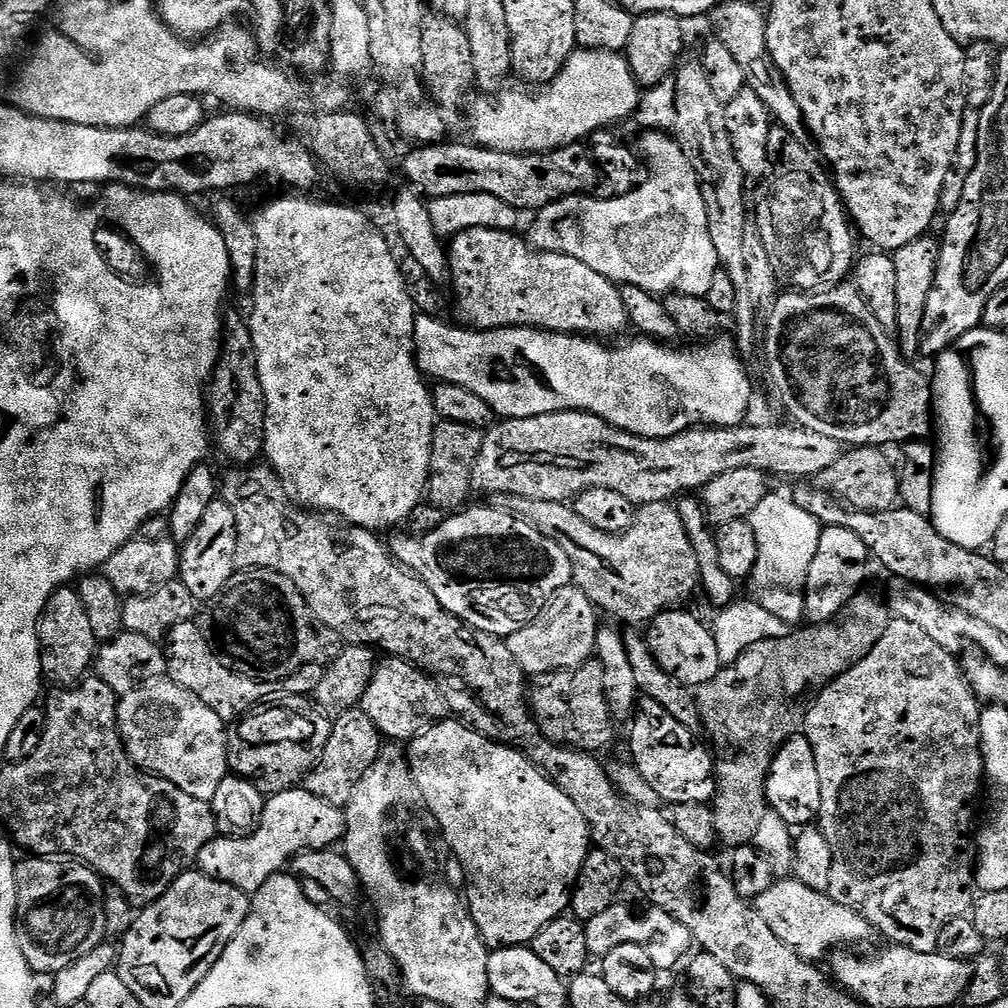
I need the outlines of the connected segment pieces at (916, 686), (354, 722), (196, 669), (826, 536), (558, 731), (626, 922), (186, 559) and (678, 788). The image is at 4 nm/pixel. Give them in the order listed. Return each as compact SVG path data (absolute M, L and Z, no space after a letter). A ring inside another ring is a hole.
M893 618L890 626L886 626L886 634L882 634L882 638L878 638L878 646L874 646L874 650L870 650L870 654L866 654L866 658L862 658L862 662L858 662L850 670L846 670L834 682L830 682L816 696L812 704L808 708L808 713L804 716L804 727L802 735L808 739L810 746L814 746L814 762L818 762L818 782L822 785L822 806L818 817L818 826L826 834L826 838L830 842L830 850L834 854L834 870L830 870L830 890L827 892L830 898L834 898L834 902L842 902L842 906L850 906L850 910L854 910L862 918L866 918L866 922L872 924L873 929L877 933L880 932L893 945L901 948L909 948L910 950L918 950L919 952L934 952L938 946L938 938L942 934L942 930L946 926L946 922L950 922L959 916L968 916L974 907L974 893L976 887L976 849L974 847L974 825L976 820L976 795L981 795L982 789L985 787L984 778L984 755L980 749L980 713L982 711L982 701L976 697L972 687L968 685L968 677L964 674L964 669L960 666L960 661L955 655L946 650L942 650L942 646L938 646L938 642L934 642L922 630L922 626L914 626L914 622L906 622Z
M359 707L351 708L346 714L332 720L330 738L316 759L316 765L304 777L302 786L310 794L323 798L334 806L344 808L354 798L354 786L362 782L362 774L374 766L382 747L382 737L378 726L370 722L370 714L366 714Z
M187 620L174 626L166 637L166 655L168 657L167 679L173 680L178 686L190 690L214 714L218 714L225 722L235 722L241 716L263 705L268 696L269 685L263 680L246 678L224 663L213 641L199 628L199 623ZM205 636L205 637L204 637ZM261 703L261 704L260 704Z
M824 528L818 538L818 554L810 562L810 574L804 587L804 610L807 619L812 622L833 620L850 598L865 587L870 557L866 542L854 534L854 530L845 528Z
M598 662L535 677L530 684L530 711L545 738L555 744L596 754L612 740L614 717L606 702L602 666Z
M617 902L610 906L610 910L602 910L602 914L598 914L598 918L587 921L584 929L586 930L589 957L602 958L606 954L610 954L610 950L614 950L614 946L634 942L651 948L661 969L674 967L680 959L683 961L694 948L690 930L686 930L686 926L682 922L678 922L678 918L674 918L668 912L660 911L659 908L649 907L647 911L639 916L634 909L627 908L623 902Z
M222 498L210 502L202 522L198 522L198 530L190 534L190 538L180 548L179 580L184 583L186 590L194 594L197 602L215 601L220 591L230 582L236 571L236 551L238 550L238 526L232 507Z
M644 698L631 717L632 733L628 736L628 748L636 763L636 772L652 787L656 796L669 804L708 804L716 795L714 756L696 739L697 733L686 730L658 702ZM708 751L708 752L707 752Z

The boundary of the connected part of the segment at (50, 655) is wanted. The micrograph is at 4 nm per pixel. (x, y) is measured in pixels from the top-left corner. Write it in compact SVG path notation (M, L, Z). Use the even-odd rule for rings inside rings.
M72 586L60 588L52 595L40 617L40 670L43 679L53 680L56 686L79 684L89 675L97 655L98 641L79 591Z

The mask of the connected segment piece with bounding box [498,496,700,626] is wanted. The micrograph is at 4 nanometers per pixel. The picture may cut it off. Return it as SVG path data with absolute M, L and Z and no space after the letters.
M501 496L498 504L504 511L511 512L519 520L525 520L530 526L534 526L534 530L546 534L546 538L558 542L566 558L570 558L572 579L576 587L583 590L586 598L590 598L601 613L609 612L614 619L621 620L616 621L621 625L647 625L658 614L679 609L683 600L690 599L698 592L698 557L694 554L694 546L690 546L690 537L686 535L686 526L682 526L682 518L678 518L675 503L663 500L639 505L636 523L630 530L618 534L606 534L606 530L597 530L595 526L590 526L590 522L584 521L571 503L562 500L546 502L538 498Z

